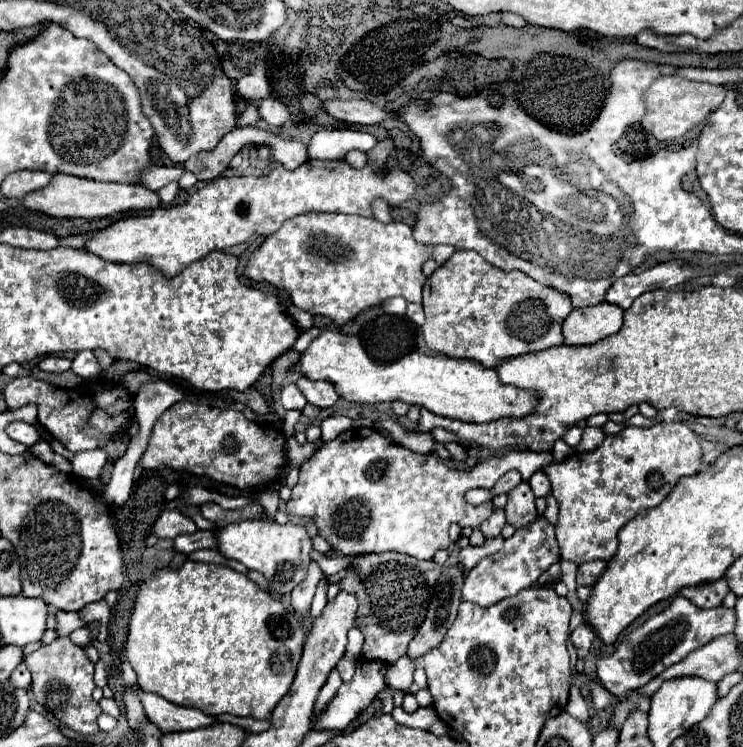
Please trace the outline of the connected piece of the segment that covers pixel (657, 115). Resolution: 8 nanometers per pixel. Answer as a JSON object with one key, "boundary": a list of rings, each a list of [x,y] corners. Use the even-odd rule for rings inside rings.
{"boundary":[[[663,76],[651,84],[651,88],[645,92],[647,98],[647,114],[641,120],[641,126],[659,142],[675,140],[685,136],[691,128],[697,128],[707,120],[707,116],[723,102],[727,90],[721,90],[721,86],[705,84],[705,82],[693,82],[679,76]]]}

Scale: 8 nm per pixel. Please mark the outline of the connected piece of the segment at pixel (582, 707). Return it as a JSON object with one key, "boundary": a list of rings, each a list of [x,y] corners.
{"boundary":[[[575,685],[570,686],[569,700],[565,707],[566,712],[587,723],[590,718],[588,705],[585,698],[581,695],[580,690]]]}

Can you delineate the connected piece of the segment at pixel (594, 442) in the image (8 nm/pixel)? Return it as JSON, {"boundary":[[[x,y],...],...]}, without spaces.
{"boundary":[[[587,426],[587,428],[583,430],[583,438],[581,438],[577,450],[579,450],[579,452],[591,452],[591,450],[595,450],[595,448],[601,446],[603,438],[605,438],[605,434],[603,434],[601,428],[591,428],[591,426]]]}

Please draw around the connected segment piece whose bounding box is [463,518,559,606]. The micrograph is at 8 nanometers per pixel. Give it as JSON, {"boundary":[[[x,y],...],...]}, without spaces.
{"boundary":[[[537,518],[527,528],[515,530],[515,534],[505,540],[505,546],[497,554],[483,558],[469,572],[463,584],[463,600],[475,602],[479,606],[491,606],[507,596],[515,596],[523,588],[535,586],[539,576],[557,560],[559,560],[559,546],[555,538],[555,528],[545,518]]]}

